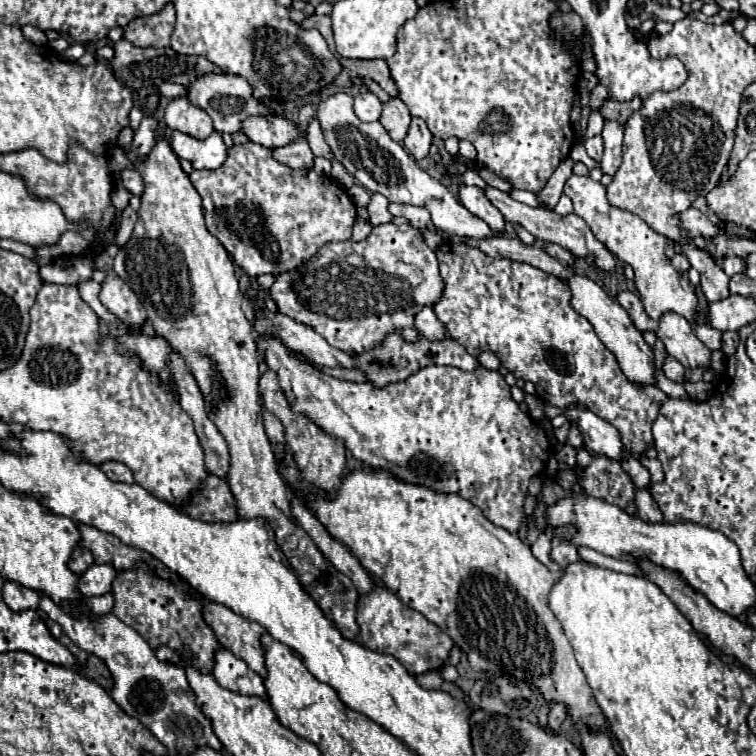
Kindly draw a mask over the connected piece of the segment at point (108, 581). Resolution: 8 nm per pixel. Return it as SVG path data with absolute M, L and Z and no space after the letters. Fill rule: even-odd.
M94 564L90 566L78 582L78 590L84 594L84 598L90 596L102 596L112 590L112 582L116 580L118 572L108 564Z

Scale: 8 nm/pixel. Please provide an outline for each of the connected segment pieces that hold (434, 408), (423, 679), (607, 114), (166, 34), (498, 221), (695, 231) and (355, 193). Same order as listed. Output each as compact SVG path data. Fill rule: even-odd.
M258 340L258 348L264 350L268 368L278 372L280 386L288 400L294 402L294 410L306 414L326 434L342 438L356 460L368 466L388 468L404 482L424 484L438 492L454 492L478 506L492 524L508 532L518 532L528 482L544 470L544 454L548 464L552 452L544 430L540 432L532 418L512 400L510 386L498 370L486 370L480 364L472 372L454 366L428 366L400 384L374 388L370 382L340 382L318 372L314 366L296 360L280 340Z
M430 670L430 672L426 672L426 674L416 676L416 682L418 682L422 688L426 688L426 690L438 690L438 688L440 688L440 684L442 684L444 680L442 680L440 672Z
M634 96L634 98L628 100L628 102L618 102L618 100L608 98L608 100L604 100L604 104L600 106L600 114L602 114L604 118L614 118L614 120L618 120L620 124L624 124L624 122L628 120L628 116L634 114L640 106L642 106L642 100L640 100L638 96Z
M168 4L158 14L136 18L134 22L130 22L124 28L124 38L138 48L148 48L148 46L164 48L170 44L174 22L176 22L176 12L174 6Z
M460 186L458 198L460 198L460 202L462 202L462 206L466 210L470 210L474 216L482 218L488 226L494 226L494 230L498 230L498 234L504 232L506 222L504 222L502 214L484 196L484 190L482 188L476 188L476 186Z
M688 208L682 216L680 216L682 226L688 230L688 234L696 240L696 238L704 238L704 240L712 240L716 236L720 236L722 228L720 226L712 226L712 222L706 218L704 212L696 210L696 208Z
M352 186L350 190L348 190L348 194L350 194L350 198L352 198L352 202L360 208L360 206L368 206L368 202L370 202L370 192L364 188L364 186Z

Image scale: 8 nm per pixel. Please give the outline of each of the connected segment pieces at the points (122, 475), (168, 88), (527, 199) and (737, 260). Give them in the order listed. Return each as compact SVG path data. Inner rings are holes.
M104 462L104 464L100 464L100 468L114 482L126 482L126 484L134 482L134 476L132 476L130 468L124 466L122 462Z
M162 84L162 86L158 86L158 94L160 96L166 96L166 98L178 98L178 96L182 96L182 94L186 94L186 90L180 86L180 84Z
M512 190L510 196L522 204L528 204L528 206L542 206L538 200L536 200L536 194L532 192L526 192L526 190Z
M734 256L734 258L724 258L724 260L720 262L720 268L722 268L728 276L740 274L740 272L744 272L744 258L740 258L740 256Z

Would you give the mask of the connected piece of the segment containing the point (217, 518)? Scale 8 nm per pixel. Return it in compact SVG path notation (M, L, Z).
M208 476L204 490L190 498L190 504L180 508L184 514L202 522L234 522L238 520L236 502L228 488L228 482L216 476Z

